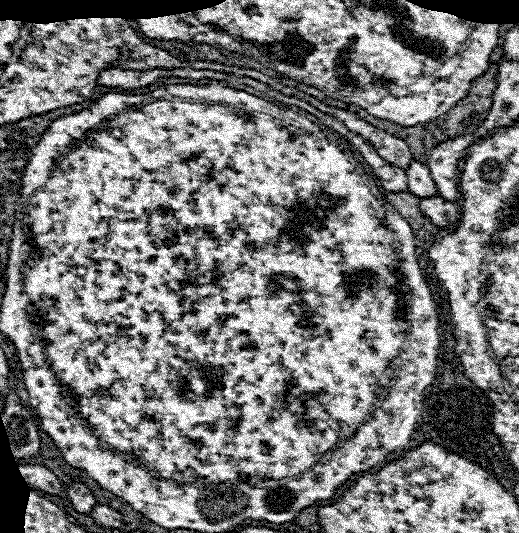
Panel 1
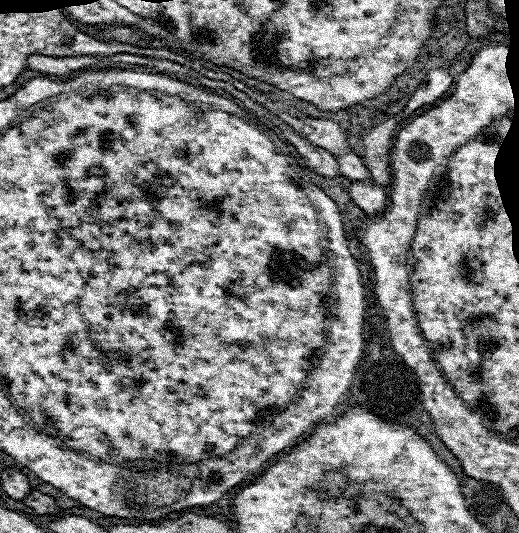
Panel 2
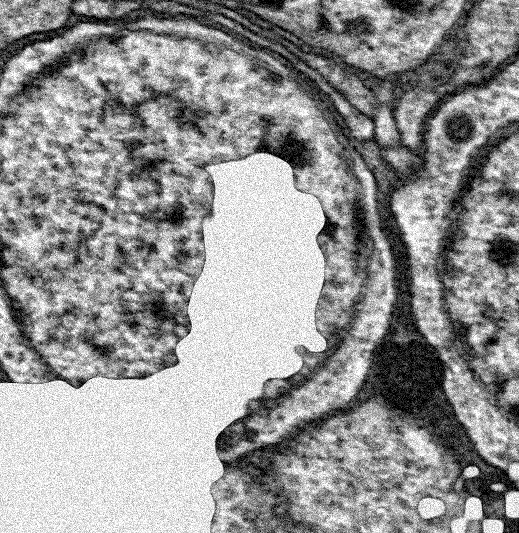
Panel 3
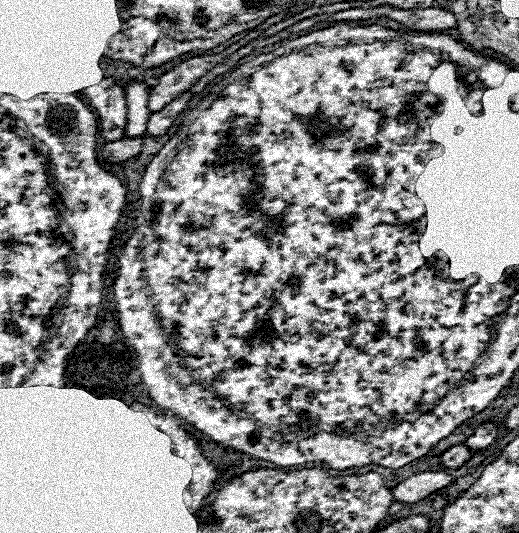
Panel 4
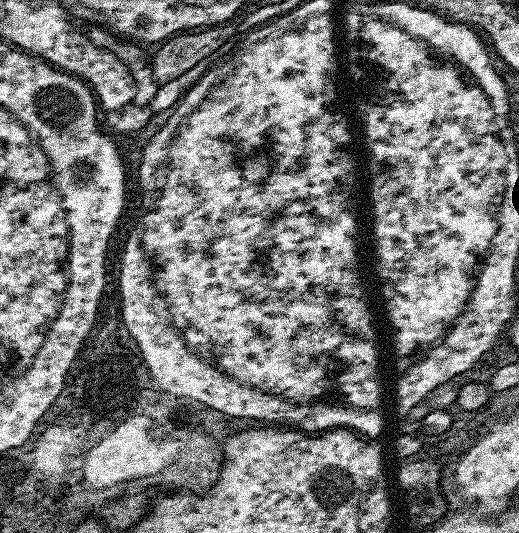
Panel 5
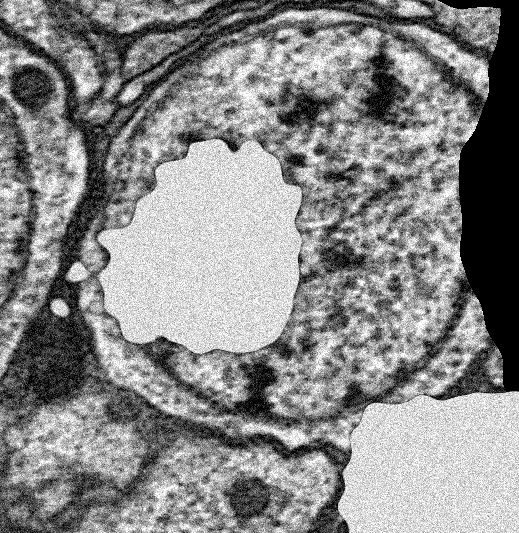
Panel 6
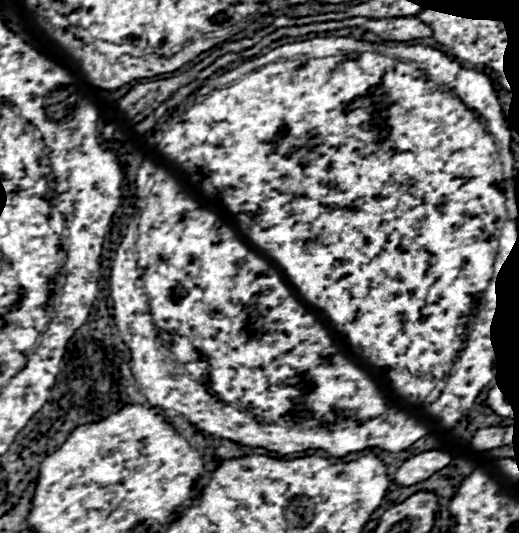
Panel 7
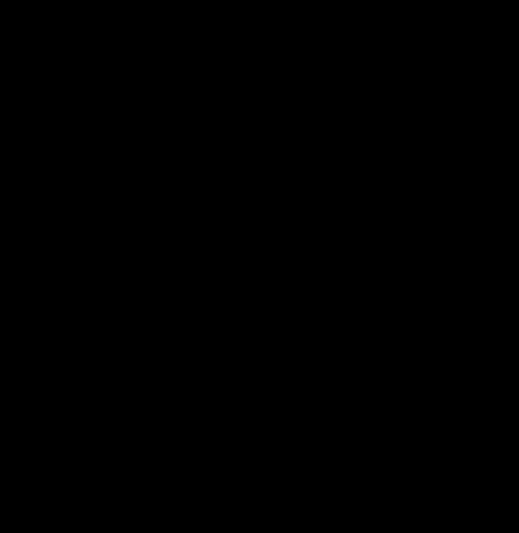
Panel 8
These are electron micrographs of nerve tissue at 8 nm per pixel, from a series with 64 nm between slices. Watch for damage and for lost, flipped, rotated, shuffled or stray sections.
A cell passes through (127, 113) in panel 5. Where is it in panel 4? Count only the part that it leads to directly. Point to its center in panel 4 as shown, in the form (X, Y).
(118, 152)

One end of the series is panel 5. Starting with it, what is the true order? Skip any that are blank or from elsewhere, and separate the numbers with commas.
5, 6, 7, 4, 3, 1, 2

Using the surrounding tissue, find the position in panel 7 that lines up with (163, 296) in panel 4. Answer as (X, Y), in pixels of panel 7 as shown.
(155, 289)

